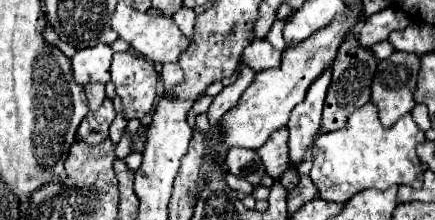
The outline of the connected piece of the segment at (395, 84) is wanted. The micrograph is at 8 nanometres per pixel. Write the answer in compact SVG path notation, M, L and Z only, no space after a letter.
M394 51L388 59L378 63L378 73L372 79L372 103L378 107L378 117L384 127L392 127L416 105L412 95L416 89L418 67L418 55L400 51Z

